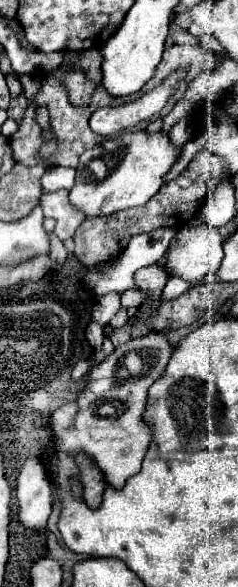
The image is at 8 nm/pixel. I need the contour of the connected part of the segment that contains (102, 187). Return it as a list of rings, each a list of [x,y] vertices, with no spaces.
[[[128,131],[110,137],[82,153],[76,167],[76,185],[70,191],[70,203],[86,219],[144,205],[158,193],[162,177],[170,171],[176,159],[178,151],[162,133],[146,135],[146,131]]]

